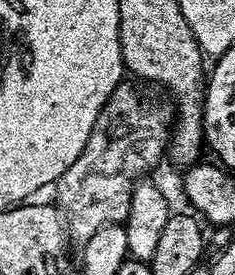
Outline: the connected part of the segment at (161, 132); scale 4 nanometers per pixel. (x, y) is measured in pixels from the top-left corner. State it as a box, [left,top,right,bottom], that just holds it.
[55,80,174,244]

